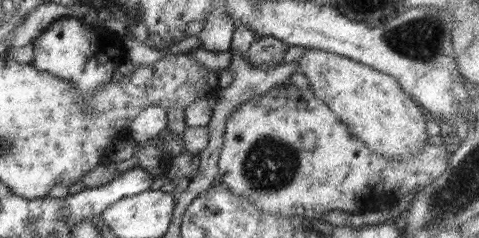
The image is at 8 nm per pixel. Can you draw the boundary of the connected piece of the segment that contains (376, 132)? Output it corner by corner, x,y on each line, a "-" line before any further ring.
306,49
300,59
293,62
308,78
309,88
315,96
322,100
348,127
351,132
359,137
373,152
388,156
391,160
398,161
428,145
426,138
426,123
434,119
433,115
416,103
392,77
360,62
352,61
348,57
338,55
321,49

